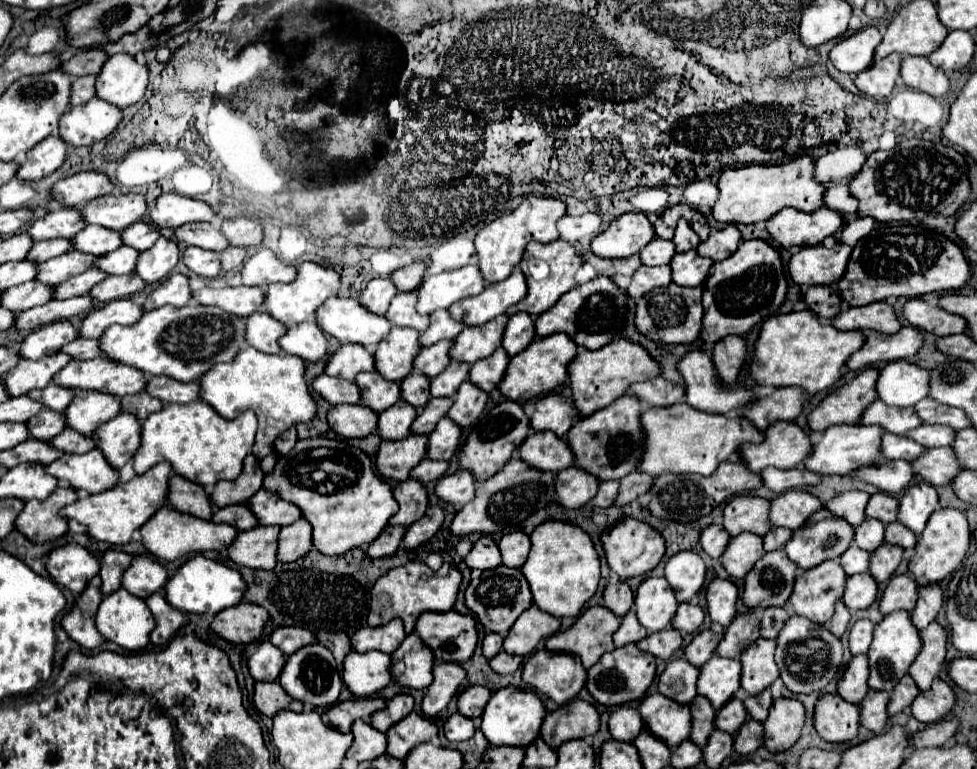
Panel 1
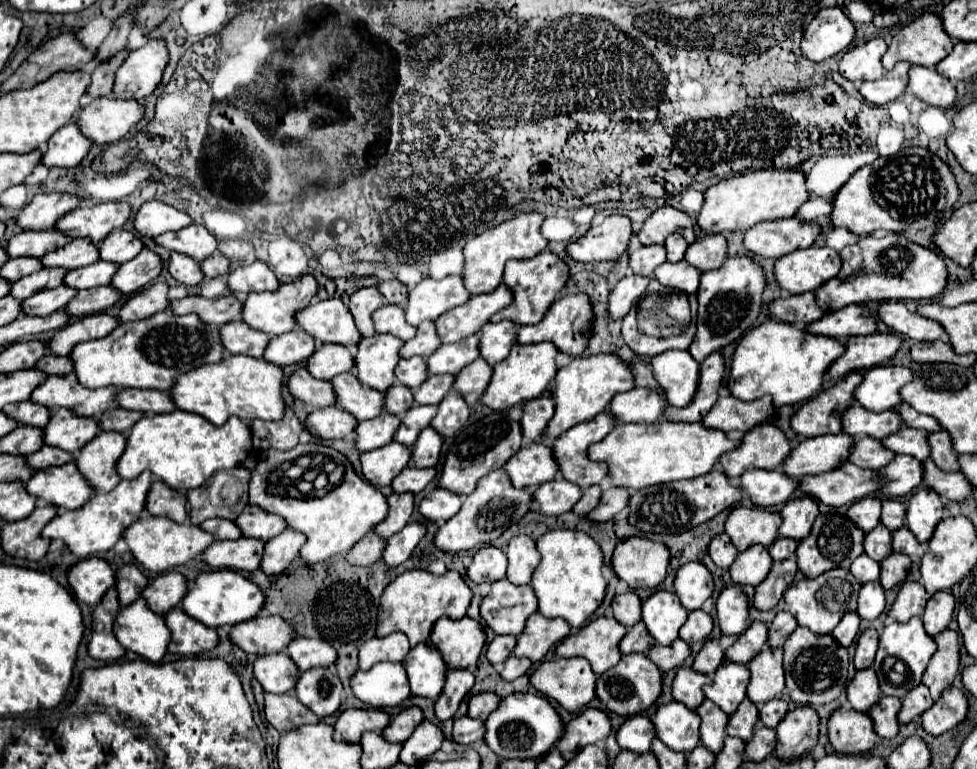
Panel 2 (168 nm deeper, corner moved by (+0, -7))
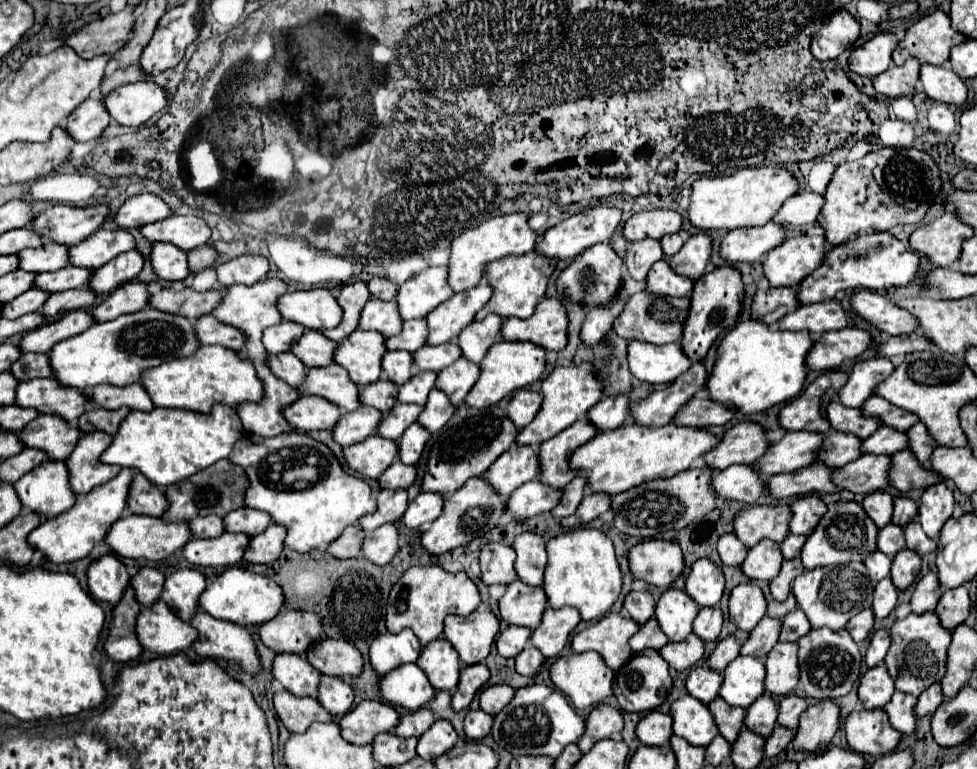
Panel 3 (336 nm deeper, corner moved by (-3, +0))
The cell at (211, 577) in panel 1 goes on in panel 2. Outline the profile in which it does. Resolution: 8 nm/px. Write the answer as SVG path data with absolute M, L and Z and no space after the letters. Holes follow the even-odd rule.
M222 569L222 571L210 571L210 573L198 575L194 587L190 587L190 591L186 593L186 599L182 599L182 609L190 617L204 623L206 627L216 629L222 625L238 625L254 619L264 607L264 601L266 597L256 583L242 577L238 571Z

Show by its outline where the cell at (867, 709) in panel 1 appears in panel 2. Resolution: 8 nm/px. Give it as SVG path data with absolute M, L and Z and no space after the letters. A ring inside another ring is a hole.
M882 697L878 701L878 707L872 707L868 711L868 715L874 719L874 729L880 737L892 739L892 737L898 735L898 731L900 731L900 723L898 723L900 705L902 705L900 699Z

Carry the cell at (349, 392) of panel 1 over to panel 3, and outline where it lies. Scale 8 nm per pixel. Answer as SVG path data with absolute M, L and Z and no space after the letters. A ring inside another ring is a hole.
M283 352L281 356L269 356L269 368L273 370L273 374L277 374L293 388L299 388L307 376L305 364L301 364L301 360L293 356L293 352Z

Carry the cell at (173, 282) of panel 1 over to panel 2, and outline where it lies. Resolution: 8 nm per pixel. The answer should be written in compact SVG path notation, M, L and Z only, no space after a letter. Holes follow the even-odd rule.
M154 283L136 295L132 295L118 311L118 321L140 321L146 319L158 311L168 309L168 285L166 283Z

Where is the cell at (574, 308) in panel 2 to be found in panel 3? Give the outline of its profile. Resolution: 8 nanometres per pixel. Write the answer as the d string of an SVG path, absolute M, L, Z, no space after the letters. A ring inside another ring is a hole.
M545 298L537 304L537 310L531 318L517 320L507 318L503 322L501 334L505 340L513 342L533 342L537 346L543 346L545 350L559 352L565 348L565 336L567 336L567 310L559 298Z

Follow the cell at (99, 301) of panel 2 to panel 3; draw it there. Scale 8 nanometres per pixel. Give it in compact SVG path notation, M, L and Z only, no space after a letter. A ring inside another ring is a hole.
M77 288L69 292L55 292L43 306L43 314L47 320L53 320L61 312L71 312L79 308L89 308L97 300L97 294L89 288Z

